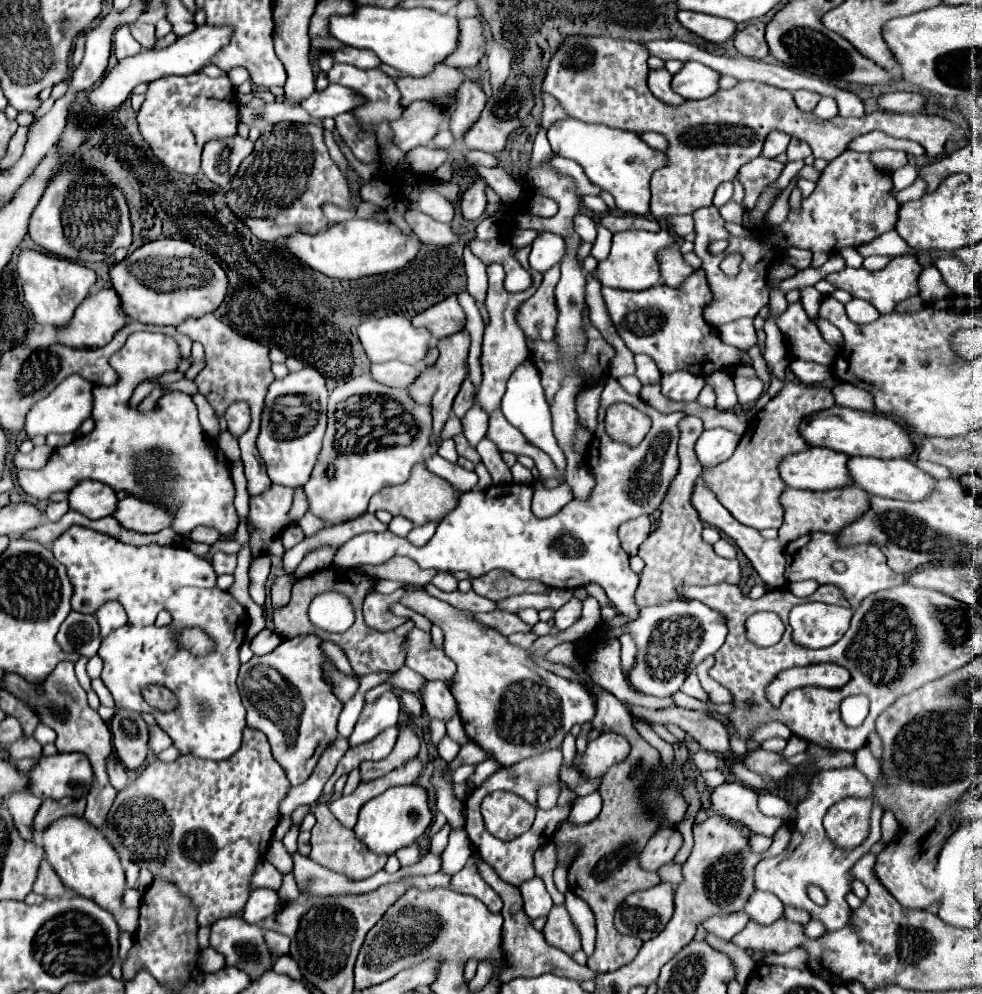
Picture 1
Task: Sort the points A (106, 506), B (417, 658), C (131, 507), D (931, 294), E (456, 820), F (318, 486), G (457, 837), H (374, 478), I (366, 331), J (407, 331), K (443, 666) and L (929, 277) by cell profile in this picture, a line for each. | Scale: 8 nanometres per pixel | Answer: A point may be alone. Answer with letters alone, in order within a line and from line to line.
A
B K
C
D L
E
F H
G
I J

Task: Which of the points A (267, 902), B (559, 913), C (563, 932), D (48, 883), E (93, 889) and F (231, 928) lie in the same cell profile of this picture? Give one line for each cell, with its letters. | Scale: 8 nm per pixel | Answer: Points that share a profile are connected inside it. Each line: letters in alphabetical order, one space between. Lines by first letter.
A
B C
D
E
F

